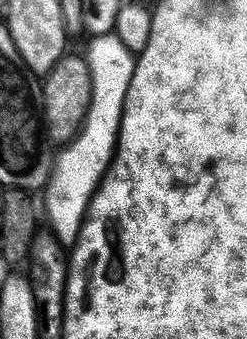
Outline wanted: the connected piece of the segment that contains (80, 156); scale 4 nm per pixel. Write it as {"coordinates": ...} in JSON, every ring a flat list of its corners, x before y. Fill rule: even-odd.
{"coordinates":[[116,33,98,35,92,42,87,62,91,69,93,96,85,118,85,126,81,128,81,134,62,150,65,152,56,156,49,183,43,192,43,215,44,218,45,215,49,218,48,228,66,249,72,248,81,238,89,206,92,205,95,193,101,187,105,176,109,174,113,156,117,154,121,122,127,106,127,89,131,89,131,77,135,77,137,68,135,55]]}

